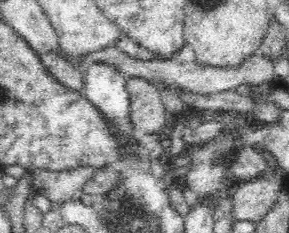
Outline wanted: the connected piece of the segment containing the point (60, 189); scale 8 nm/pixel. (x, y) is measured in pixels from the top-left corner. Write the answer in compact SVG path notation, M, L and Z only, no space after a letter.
M90 166L64 172L41 168L32 172L34 191L49 199L54 206L68 201L77 201L82 197L84 185L93 177L94 173L95 170Z

